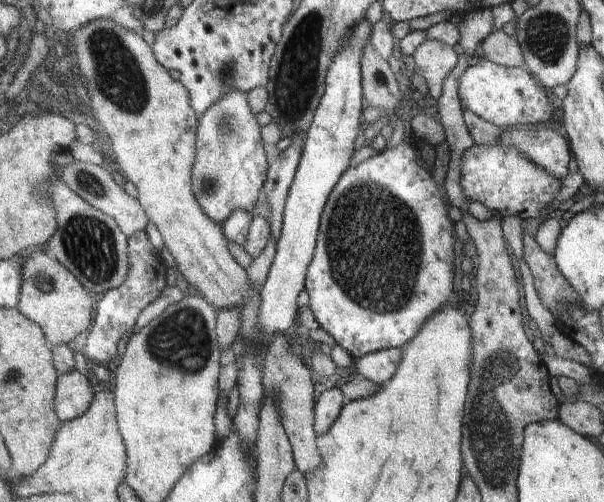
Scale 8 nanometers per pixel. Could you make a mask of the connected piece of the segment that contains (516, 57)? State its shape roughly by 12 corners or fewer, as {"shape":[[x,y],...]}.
{"shape":[[494,31],[480,44],[481,58],[522,68],[514,37]]}

